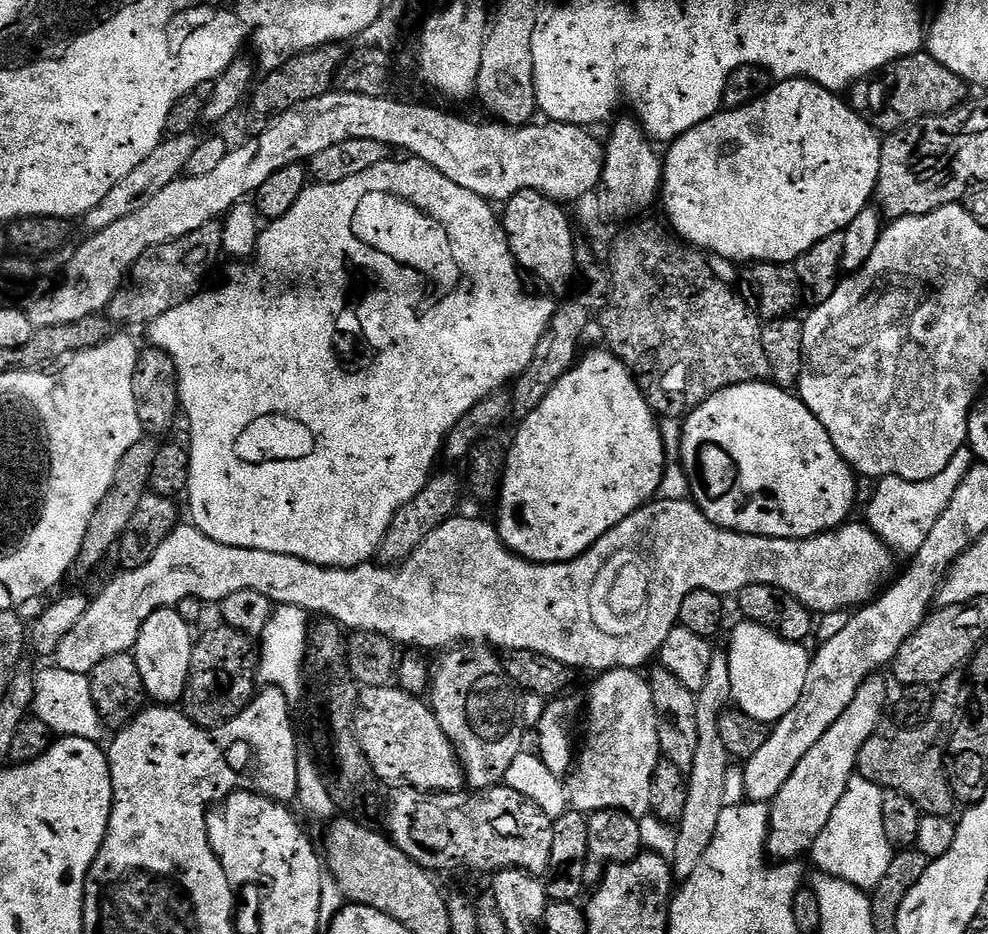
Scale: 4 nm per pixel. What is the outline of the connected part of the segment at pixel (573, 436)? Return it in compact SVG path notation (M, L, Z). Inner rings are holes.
M601 350L601 352L585 351L576 361L576 365L570 369L542 398L542 406L538 410L528 413L525 420L519 421L520 429L516 432L512 444L507 449L503 484L499 490L498 505L500 504L500 520L498 519L498 531L502 542L515 556L528 560L531 564L561 564L567 560L573 560L581 556L588 548L594 547L610 529L618 526L630 514L634 514L640 505L647 504L658 493L659 484L662 482L667 454L664 453L664 444L658 417L646 402L644 391L636 385L632 371L618 359L613 352Z

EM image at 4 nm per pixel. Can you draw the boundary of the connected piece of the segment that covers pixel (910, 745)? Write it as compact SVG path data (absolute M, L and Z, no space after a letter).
M953 674L940 681L935 689L936 706L932 709L927 723L915 730L901 731L896 726L888 729L885 727L883 731L877 730L868 739L866 746L862 746L856 763L859 775L879 784L884 790L906 794L906 798L910 798L919 806L921 813L930 816L952 816L954 812L952 807L957 807L958 804L950 790L946 775L946 728L944 732L944 724L952 726L957 723L958 713L962 708L960 691L963 690L964 684L966 688L965 677L964 680L962 677L963 675Z

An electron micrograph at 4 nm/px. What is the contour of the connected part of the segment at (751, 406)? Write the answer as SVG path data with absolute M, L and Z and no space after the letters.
M772 382L732 384L729 388L723 388L722 391L715 392L710 398L702 401L695 410L688 413L683 421L680 458L686 478L689 480L691 499L703 510L706 518L710 518L710 522L714 522L719 528L728 529L729 532L745 532L751 536L769 536L783 540L805 540L811 536L819 536L822 532L839 528L851 517L848 515L851 514L852 507L856 504L857 473L842 458L842 454L838 454L822 422L818 422L818 418L810 414L810 410L801 402L799 395L779 388Z

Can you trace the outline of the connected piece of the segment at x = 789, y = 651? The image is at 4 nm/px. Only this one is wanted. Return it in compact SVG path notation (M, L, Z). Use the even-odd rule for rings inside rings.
M739 621L727 647L730 684L737 709L758 722L775 724L797 705L809 674L811 653L804 644L791 643L763 624Z

